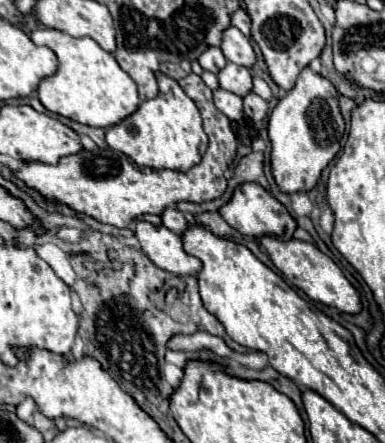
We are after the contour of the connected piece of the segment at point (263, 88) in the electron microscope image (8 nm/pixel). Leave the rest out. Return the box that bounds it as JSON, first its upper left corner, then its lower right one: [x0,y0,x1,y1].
[253,77,273,101]

